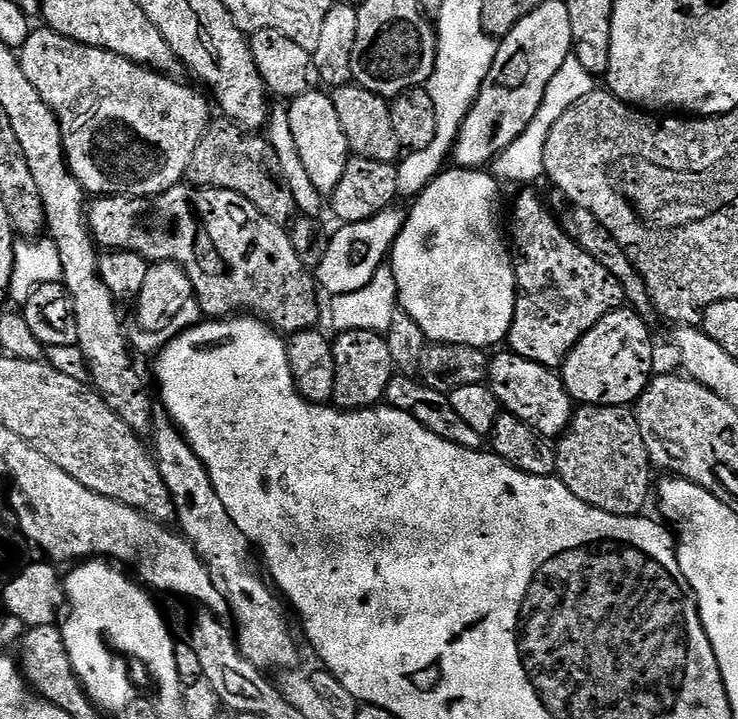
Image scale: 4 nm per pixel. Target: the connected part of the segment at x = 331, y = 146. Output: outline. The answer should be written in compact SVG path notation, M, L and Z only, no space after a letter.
M309 90L295 97L287 105L290 118L291 133L294 134L295 145L302 156L302 163L310 174L310 179L320 193L331 194L338 182L342 182L342 170L346 170L350 159L346 134L343 133L335 104L327 91Z

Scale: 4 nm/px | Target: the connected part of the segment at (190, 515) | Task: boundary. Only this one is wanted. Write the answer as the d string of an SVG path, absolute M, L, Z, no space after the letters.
M163 406L157 407L152 413L150 448L160 466L162 482L166 482L166 490L170 490L172 495L176 511L174 520L175 523L180 523L179 531L185 540L192 543L192 549L208 567L213 584L222 600L224 596L233 618L236 619L234 635L240 652L261 670L295 669L296 640L288 629L288 616L284 613L285 601L273 591L267 579L264 581L260 577L259 570L252 565L252 541L246 538L246 534L242 534L242 530L238 530L234 518L226 514L226 506L222 506L222 498L218 498L218 490L214 490L214 482L210 482L206 466L198 458L198 454L194 454L183 432L172 423L172 417Z

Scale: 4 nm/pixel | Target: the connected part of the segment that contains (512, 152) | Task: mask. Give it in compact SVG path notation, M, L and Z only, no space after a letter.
M569 56L568 61L562 66L562 70L558 70L558 74L554 74L544 95L542 106L538 110L538 114L534 114L530 126L526 126L524 133L510 146L506 146L504 152L495 157L495 175L501 181L513 180L516 184L524 184L520 186L528 186L531 185L528 184L531 180L541 179L544 176L546 138L550 138L550 130L554 130L554 122L558 122L558 118L562 118L562 114L566 114L566 110L570 110L570 106L574 106L574 102L578 102L578 98L586 98L586 94L593 91L594 77L586 70L586 66L582 66L582 62L578 62L576 56Z

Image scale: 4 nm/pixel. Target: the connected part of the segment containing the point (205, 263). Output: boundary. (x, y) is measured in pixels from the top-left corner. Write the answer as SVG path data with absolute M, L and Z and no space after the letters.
M181 182L175 188L166 190L157 196L106 196L93 199L87 205L86 215L88 217L88 231L91 232L93 240L104 250L115 250L118 252L136 252L146 261L159 262L169 260L184 268L184 273L190 278L192 291L201 304L203 315L208 318L220 318L225 314L236 314L241 310L251 310L259 314L267 323L271 324L281 334L301 332L307 328L316 328L320 320L320 300L316 297L318 285L310 268L307 268L305 257L296 253L292 245L291 235L281 225L276 224L266 214L258 210L258 207L248 201L242 194L232 192L230 189L220 188L198 188L191 187Z

